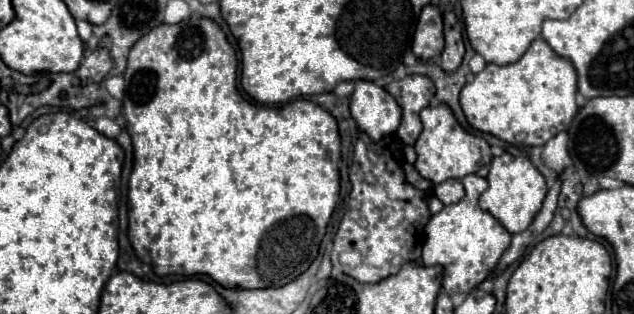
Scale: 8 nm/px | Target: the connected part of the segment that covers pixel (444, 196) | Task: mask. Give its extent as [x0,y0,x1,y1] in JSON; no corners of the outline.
[433,180,465,204]

